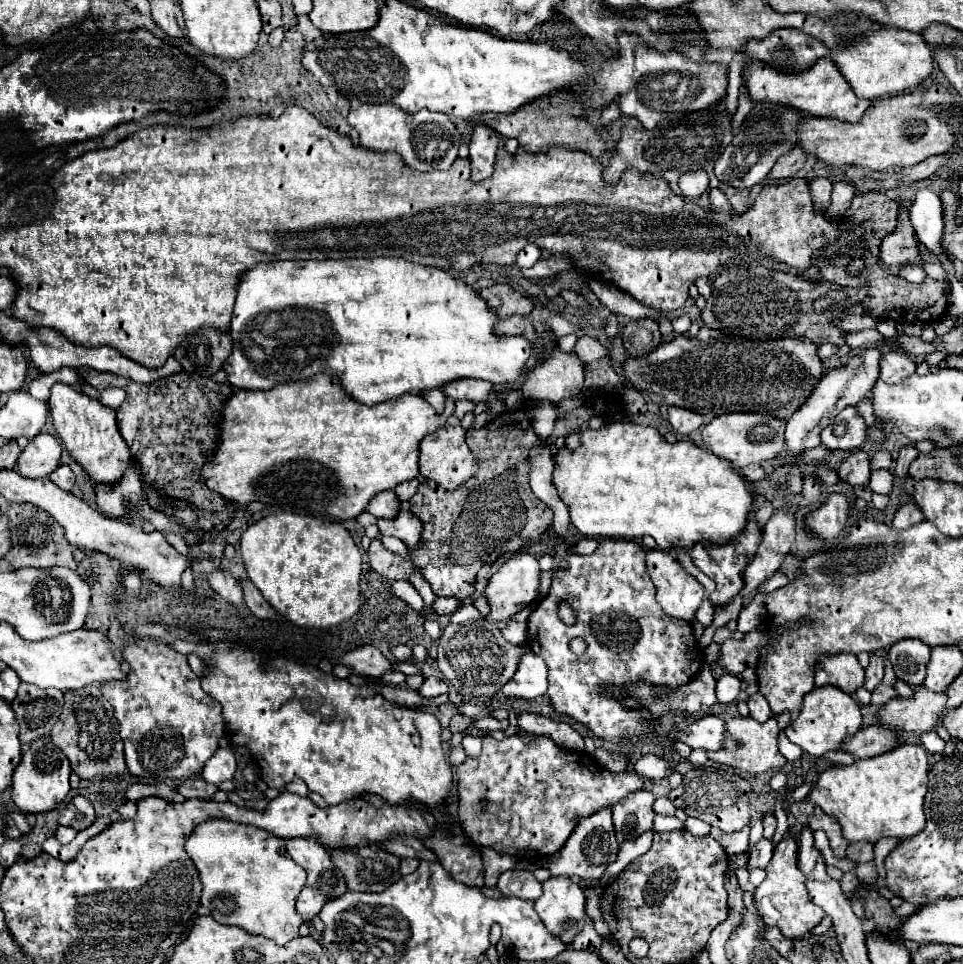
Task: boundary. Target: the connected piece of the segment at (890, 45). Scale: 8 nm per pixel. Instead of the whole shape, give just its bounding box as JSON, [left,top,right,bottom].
[830,28,934,102]

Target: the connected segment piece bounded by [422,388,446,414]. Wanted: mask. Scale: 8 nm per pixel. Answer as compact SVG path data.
M440 388L426 390L426 392L422 392L422 396L428 400L428 404L430 404L438 414L444 410L444 400L446 400L446 396L444 396L444 392L442 392Z

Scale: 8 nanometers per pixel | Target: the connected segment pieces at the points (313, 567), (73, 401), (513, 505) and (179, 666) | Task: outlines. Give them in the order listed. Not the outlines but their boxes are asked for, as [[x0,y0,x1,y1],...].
[[240,512,360,628],[48,382,132,486],[368,410,552,598],[102,640,224,778]]

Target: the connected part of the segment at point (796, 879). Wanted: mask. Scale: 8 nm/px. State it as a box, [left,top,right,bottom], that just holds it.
[754,836,824,938]

